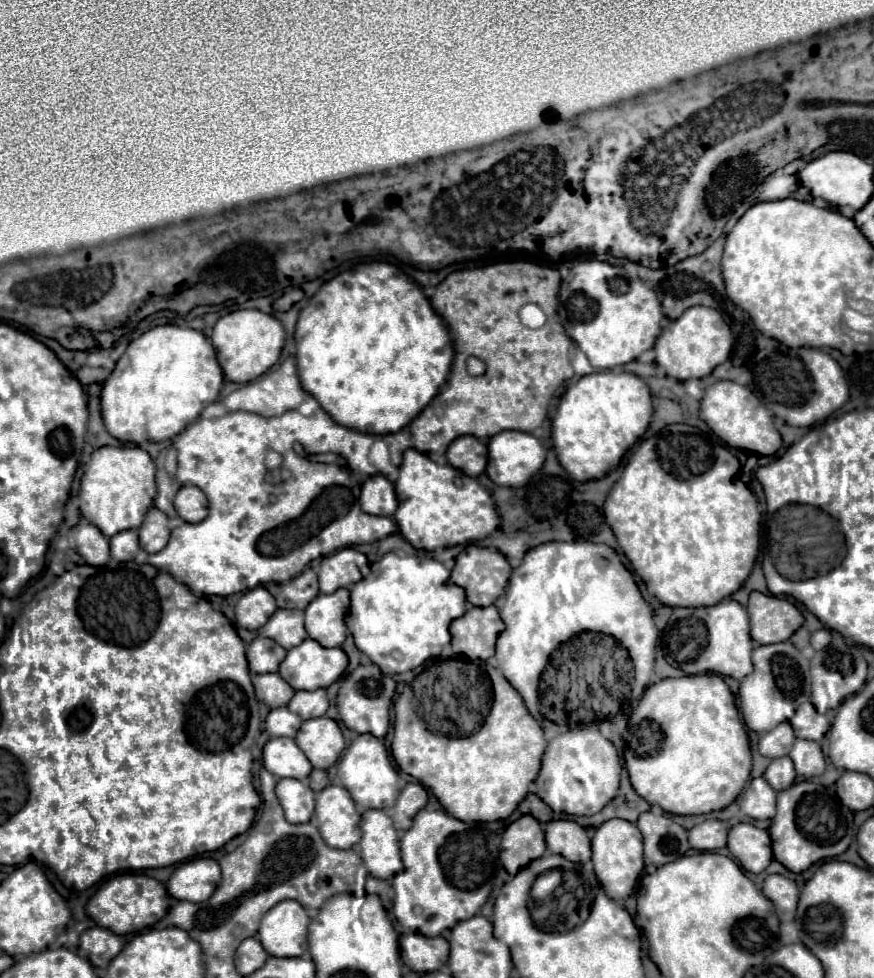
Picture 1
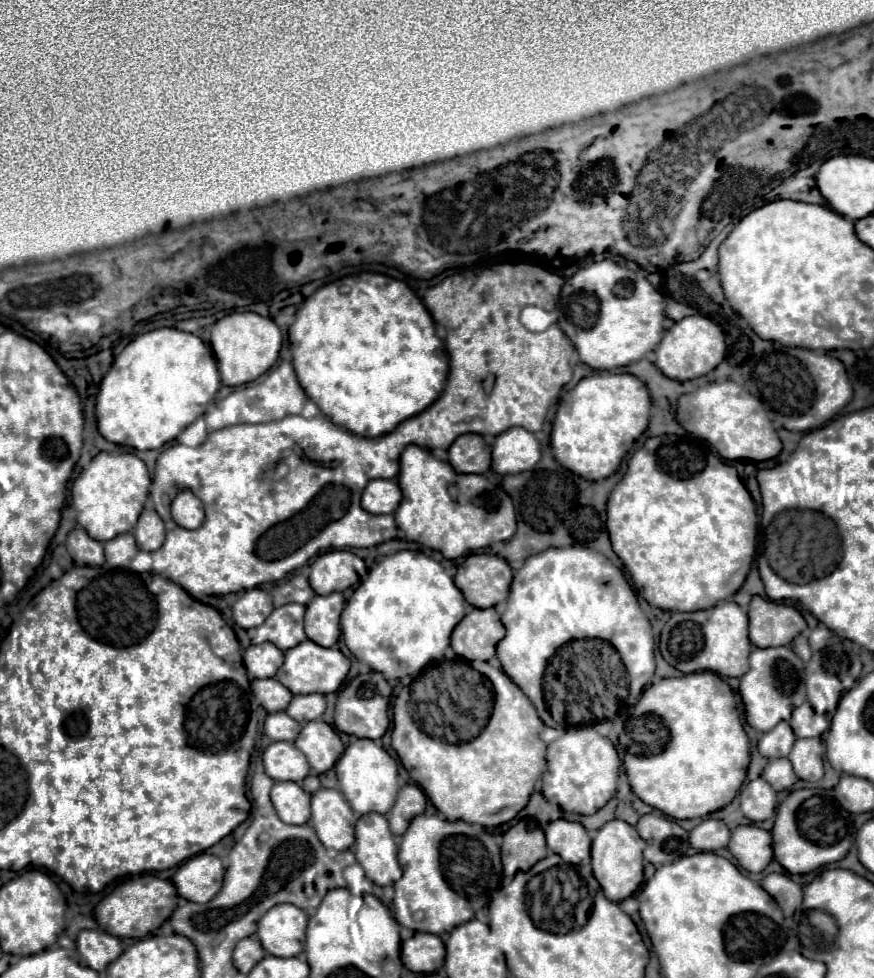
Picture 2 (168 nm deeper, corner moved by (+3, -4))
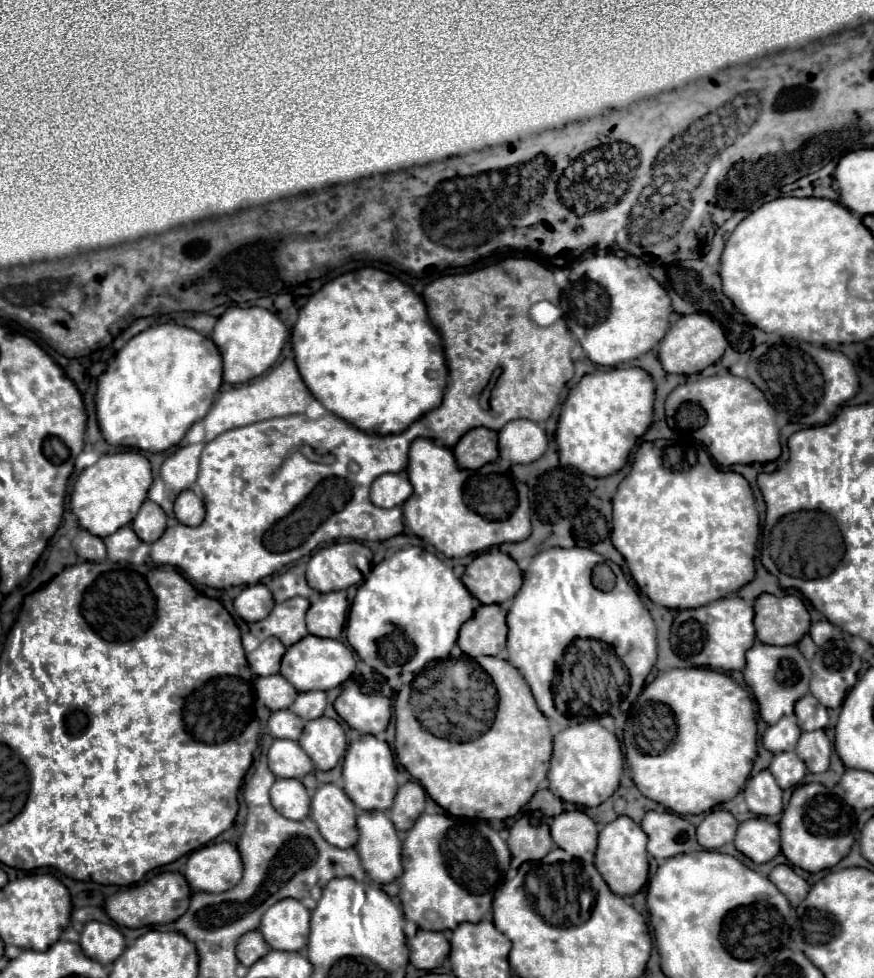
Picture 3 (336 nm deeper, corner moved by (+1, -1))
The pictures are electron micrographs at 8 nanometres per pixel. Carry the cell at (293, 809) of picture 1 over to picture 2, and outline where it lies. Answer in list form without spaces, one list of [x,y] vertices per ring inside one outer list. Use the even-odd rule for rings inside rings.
[[[275,782],[271,802],[285,824],[305,824],[311,818],[311,794],[297,782]]]

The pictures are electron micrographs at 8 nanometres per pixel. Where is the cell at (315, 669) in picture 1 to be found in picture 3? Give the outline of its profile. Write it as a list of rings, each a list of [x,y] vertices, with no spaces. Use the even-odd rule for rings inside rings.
[[[307,635],[299,643],[291,645],[281,661],[281,675],[297,689],[297,691],[329,691],[345,683],[355,671],[353,651],[337,639],[313,637]]]

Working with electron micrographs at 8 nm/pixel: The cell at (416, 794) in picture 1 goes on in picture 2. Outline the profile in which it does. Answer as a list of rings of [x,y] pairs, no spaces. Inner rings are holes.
[[[407,784],[401,788],[395,806],[391,808],[391,812],[387,814],[389,818],[389,826],[393,834],[403,834],[407,830],[407,824],[425,810],[427,798],[421,792],[419,786],[415,784]]]

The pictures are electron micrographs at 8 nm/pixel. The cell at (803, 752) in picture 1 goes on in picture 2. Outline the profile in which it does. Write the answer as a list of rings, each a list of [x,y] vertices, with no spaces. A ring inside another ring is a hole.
[[[821,738],[795,740],[789,760],[801,780],[817,782],[823,776],[823,744]]]

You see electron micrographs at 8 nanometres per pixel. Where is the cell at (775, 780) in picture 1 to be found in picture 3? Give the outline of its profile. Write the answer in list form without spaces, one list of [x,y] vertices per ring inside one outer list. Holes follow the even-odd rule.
[[[777,753],[769,765],[769,771],[773,773],[781,789],[797,787],[807,773],[805,763],[797,757],[797,753]]]

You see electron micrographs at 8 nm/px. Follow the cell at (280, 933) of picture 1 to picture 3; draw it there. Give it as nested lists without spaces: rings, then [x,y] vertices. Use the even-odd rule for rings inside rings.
[[[281,899],[267,909],[259,931],[271,949],[301,951],[309,939],[309,909],[297,899]]]

